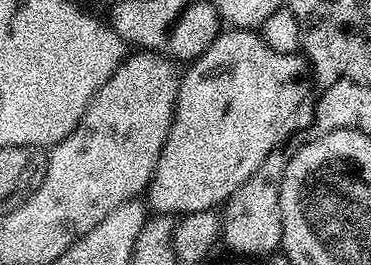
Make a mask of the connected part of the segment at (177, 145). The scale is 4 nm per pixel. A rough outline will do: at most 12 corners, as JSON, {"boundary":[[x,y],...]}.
{"boundary":[[220,32],[179,82],[146,204],[218,210],[280,144],[308,62]]}

